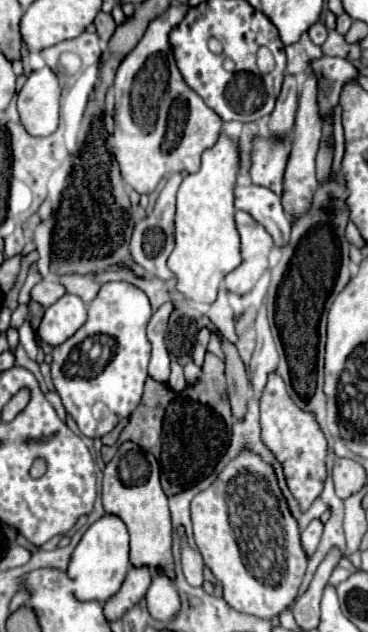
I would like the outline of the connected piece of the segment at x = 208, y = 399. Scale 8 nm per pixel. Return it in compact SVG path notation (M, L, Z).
M207 352L199 380L195 384L187 384L181 392L169 388L167 382L147 378L143 400L131 414L129 424L123 428L117 444L101 448L103 462L107 464L123 442L137 442L159 460L161 486L167 496L179 494L209 476L229 446L233 426L223 370L223 360Z

